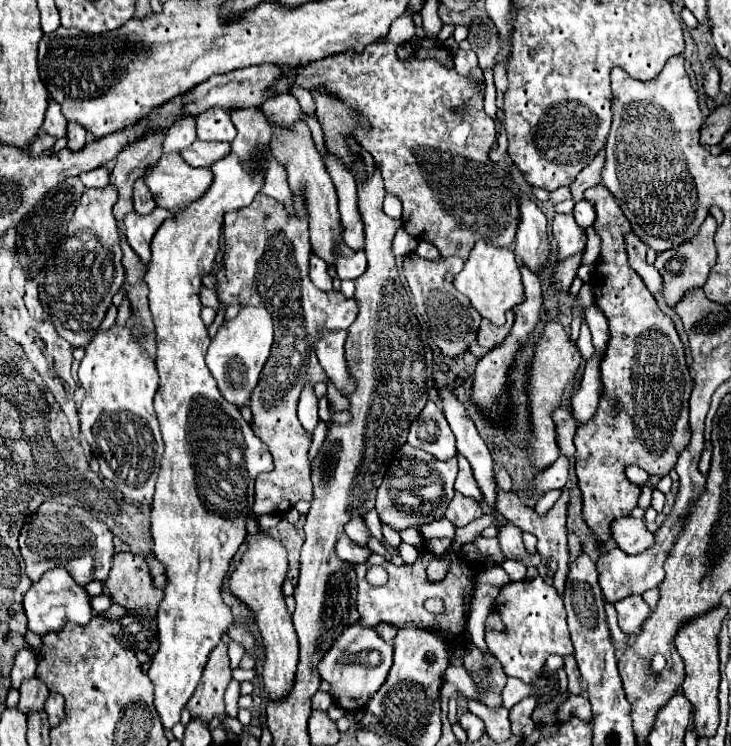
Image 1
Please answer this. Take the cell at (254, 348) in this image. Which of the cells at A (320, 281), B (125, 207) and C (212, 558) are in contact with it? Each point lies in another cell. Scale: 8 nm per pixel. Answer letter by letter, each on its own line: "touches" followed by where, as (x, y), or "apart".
A: apart
B: apart
C: touches (215, 380)

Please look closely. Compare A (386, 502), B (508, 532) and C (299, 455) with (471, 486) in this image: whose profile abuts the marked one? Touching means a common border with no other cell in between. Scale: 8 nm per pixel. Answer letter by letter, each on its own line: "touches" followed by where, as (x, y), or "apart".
A: touches (456, 473)
B: apart
C: apart

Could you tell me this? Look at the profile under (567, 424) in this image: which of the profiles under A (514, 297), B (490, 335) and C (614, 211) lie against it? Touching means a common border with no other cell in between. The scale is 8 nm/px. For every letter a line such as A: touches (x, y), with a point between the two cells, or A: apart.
A: apart
B: apart
C: touches (573, 442)

